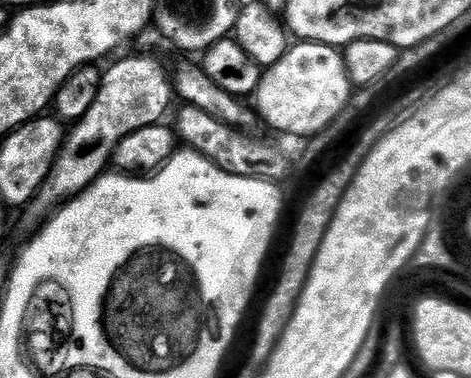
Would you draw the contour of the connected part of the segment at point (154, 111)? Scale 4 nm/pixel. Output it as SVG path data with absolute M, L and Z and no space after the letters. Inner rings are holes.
M129 58L106 69L94 104L83 118L74 123L75 131L66 135L49 176L27 203L25 213L31 218L47 220L71 199L78 198L103 177L112 165L115 149L125 136L141 128L158 126L164 121L163 114L169 106L171 94L173 98L172 87L170 90L164 72L157 63L147 58Z

